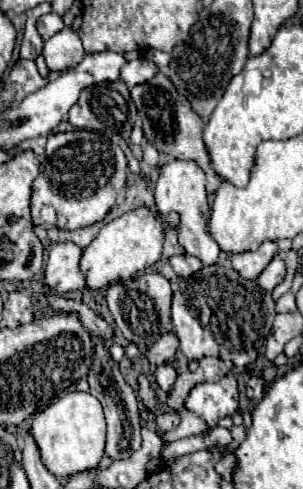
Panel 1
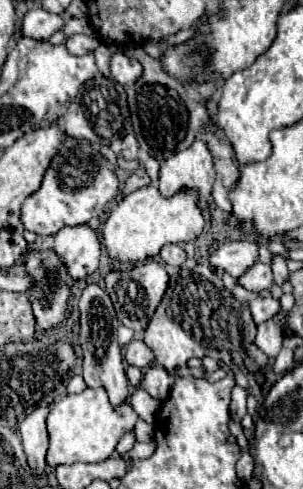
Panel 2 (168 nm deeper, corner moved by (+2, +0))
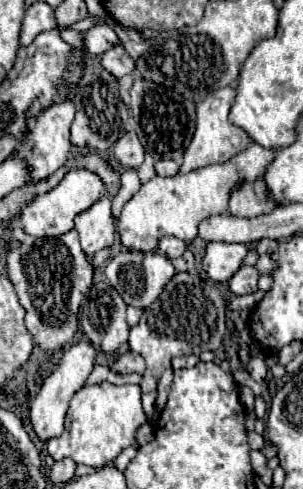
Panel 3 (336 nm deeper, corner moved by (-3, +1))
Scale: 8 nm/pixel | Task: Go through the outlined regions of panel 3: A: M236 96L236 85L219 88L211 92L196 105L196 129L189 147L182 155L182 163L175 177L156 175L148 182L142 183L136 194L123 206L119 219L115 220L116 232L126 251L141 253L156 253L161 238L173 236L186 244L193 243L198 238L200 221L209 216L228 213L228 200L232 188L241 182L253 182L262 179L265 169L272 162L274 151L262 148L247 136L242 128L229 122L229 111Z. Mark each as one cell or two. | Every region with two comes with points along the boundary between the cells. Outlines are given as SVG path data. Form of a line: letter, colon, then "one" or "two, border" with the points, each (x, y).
A: two, border (253, 143), (222, 163), (211, 163), (178, 175)

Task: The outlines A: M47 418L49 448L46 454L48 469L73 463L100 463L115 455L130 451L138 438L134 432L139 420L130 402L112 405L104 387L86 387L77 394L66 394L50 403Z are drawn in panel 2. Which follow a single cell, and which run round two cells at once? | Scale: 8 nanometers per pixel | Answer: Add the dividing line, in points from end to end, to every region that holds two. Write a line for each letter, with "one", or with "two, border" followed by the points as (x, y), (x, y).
A: two, border (133, 430), (131, 428), (119, 439), (114, 449), (116, 454)

